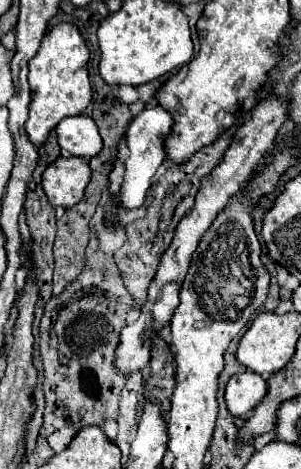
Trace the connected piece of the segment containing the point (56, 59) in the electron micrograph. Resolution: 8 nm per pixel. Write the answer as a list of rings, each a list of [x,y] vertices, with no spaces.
[[[59,23],[43,37],[37,55],[29,61],[31,103],[29,103],[29,119],[25,123],[25,131],[35,147],[47,143],[51,129],[57,127],[61,119],[69,115],[81,115],[91,103],[93,93],[87,73],[87,61],[89,61],[89,49],[75,25]]]

